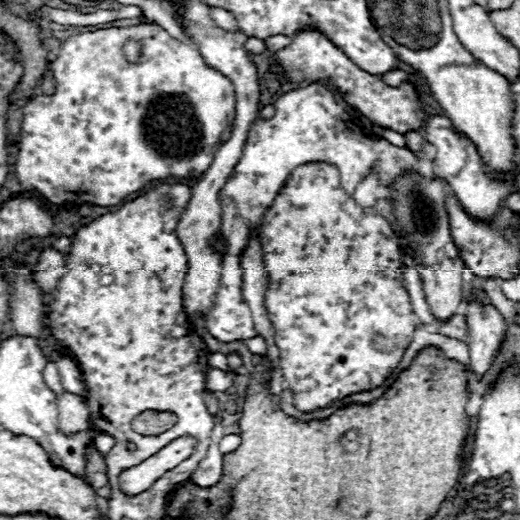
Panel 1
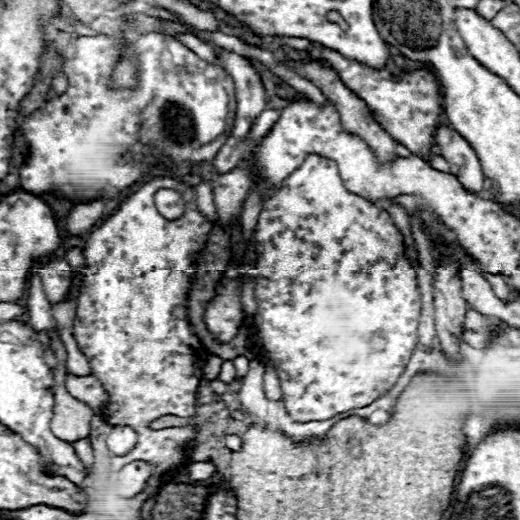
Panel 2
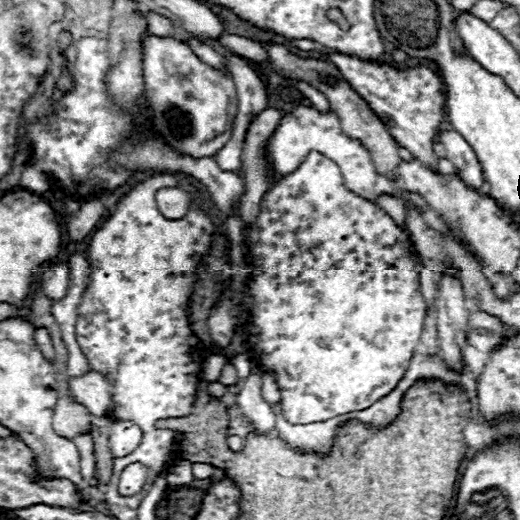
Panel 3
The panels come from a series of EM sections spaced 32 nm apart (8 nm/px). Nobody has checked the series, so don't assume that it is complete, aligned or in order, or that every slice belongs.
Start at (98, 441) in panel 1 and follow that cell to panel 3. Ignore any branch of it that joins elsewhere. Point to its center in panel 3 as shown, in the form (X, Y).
(125, 437)

